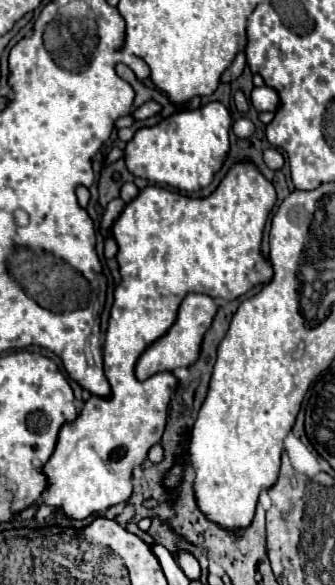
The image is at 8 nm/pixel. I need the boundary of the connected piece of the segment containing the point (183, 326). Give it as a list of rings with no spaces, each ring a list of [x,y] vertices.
[[[187,294],[185,300],[179,306],[179,314],[177,314],[177,320],[171,326],[171,330],[163,338],[159,338],[155,344],[151,344],[141,354],[141,358],[137,360],[137,368],[135,368],[137,378],[145,380],[145,378],[149,378],[149,376],[153,376],[157,372],[167,372],[167,370],[171,372],[171,370],[175,370],[179,366],[191,366],[199,358],[203,336],[205,336],[207,328],[211,326],[215,312],[217,312],[217,304],[213,302],[211,296]]]

